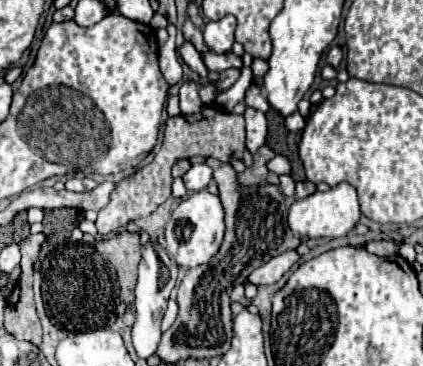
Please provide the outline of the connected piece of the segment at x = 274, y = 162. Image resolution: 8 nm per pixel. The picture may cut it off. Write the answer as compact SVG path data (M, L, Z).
M274 156L272 160L268 160L268 170L276 172L276 174L290 174L290 164L284 156Z

